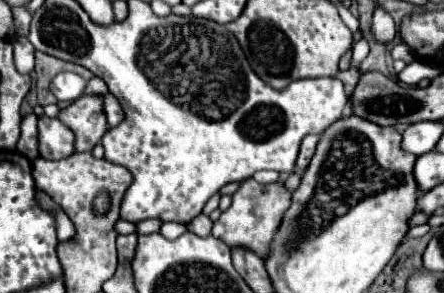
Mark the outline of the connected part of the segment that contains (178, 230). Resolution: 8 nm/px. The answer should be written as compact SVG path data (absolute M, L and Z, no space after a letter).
M162 223L162 227L160 227L160 233L162 233L166 239L176 239L176 237L180 237L184 231L186 231L186 227L184 227L184 225L178 225L178 223Z

